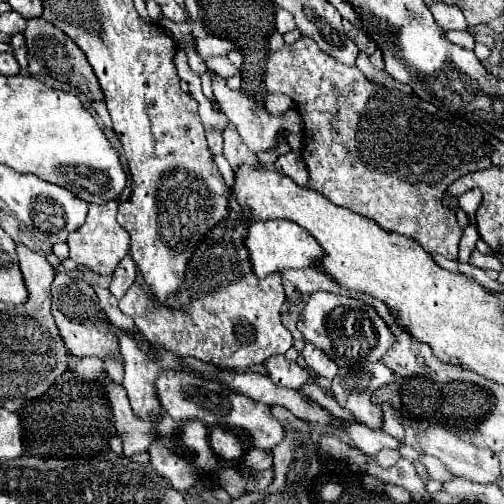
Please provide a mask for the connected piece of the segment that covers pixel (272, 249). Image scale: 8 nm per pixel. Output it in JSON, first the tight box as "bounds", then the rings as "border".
{"bounds":[247,220,325,278],"border":[[[267,220],[267,222],[251,222],[249,234],[247,234],[247,250],[251,252],[251,264],[259,278],[265,278],[273,272],[281,272],[287,268],[309,268],[317,266],[325,252],[317,244],[317,240],[301,226],[289,220]]]}

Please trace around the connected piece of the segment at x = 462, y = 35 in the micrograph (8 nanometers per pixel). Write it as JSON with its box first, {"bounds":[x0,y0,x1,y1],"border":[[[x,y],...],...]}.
{"bounds":[445,32,475,50],"border":[[[447,32],[445,38],[447,38],[449,42],[453,42],[453,44],[457,44],[457,46],[465,48],[465,50],[473,50],[473,46],[475,46],[473,36],[467,34],[467,32]]]}

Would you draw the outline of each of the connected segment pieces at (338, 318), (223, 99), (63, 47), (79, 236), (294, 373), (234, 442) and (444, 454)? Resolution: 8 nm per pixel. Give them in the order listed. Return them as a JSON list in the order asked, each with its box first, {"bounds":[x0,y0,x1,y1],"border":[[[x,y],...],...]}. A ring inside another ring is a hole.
[{"bounds":[297,292,395,368],"border":[[[315,292],[305,304],[297,328],[303,332],[307,342],[323,348],[323,352],[327,352],[327,356],[337,366],[353,368],[361,362],[381,362],[395,344],[391,328],[371,304],[359,298],[339,296],[333,292]]]},{"bounds":[211,74,303,152],"border":[[[211,74],[211,82],[213,82],[213,94],[215,94],[215,102],[219,104],[219,108],[227,114],[227,118],[237,126],[243,142],[249,146],[249,150],[253,152],[261,152],[261,150],[269,150],[277,144],[277,134],[281,130],[289,130],[289,132],[303,132],[303,120],[299,116],[297,110],[289,110],[285,114],[275,116],[269,114],[261,102],[253,100],[251,96],[247,96],[241,90],[231,90],[225,82],[223,76],[219,74]]]},{"bounds":[23,18,103,100],"border":[[[31,18],[27,20],[27,28],[23,32],[27,42],[27,60],[29,60],[29,74],[43,80],[45,84],[55,86],[55,80],[65,82],[69,86],[79,88],[89,100],[103,100],[103,92],[99,88],[97,76],[93,74],[91,64],[87,64],[87,58],[79,50],[77,44],[73,44],[71,38],[63,36],[59,28],[49,24],[43,18]]]},{"bounds":[67,202,129,276],"border":[[[117,202],[111,204],[89,204],[89,214],[79,228],[79,232],[73,232],[73,236],[67,240],[69,244],[69,258],[87,270],[93,270],[97,274],[109,276],[113,268],[119,264],[119,260],[129,252],[129,232],[117,222]]]},{"bounds":[265,356,317,388],"border":[[[271,356],[271,360],[265,360],[265,366],[269,370],[271,380],[279,386],[287,388],[301,388],[305,384],[315,384],[317,378],[307,370],[301,368],[295,362],[289,362],[285,356]]]},{"bounds":[209,428,243,460],"border":[[[211,428],[209,444],[213,452],[223,460],[239,460],[243,456],[243,444],[239,438],[235,438],[233,432],[223,428]]]},{"bounds":[415,426,501,484],"border":[[[427,426],[427,428],[421,428],[419,432],[415,432],[415,438],[421,446],[421,450],[427,454],[427,456],[435,456],[443,462],[443,466],[459,476],[459,478],[465,478],[469,482],[477,482],[477,484],[497,484],[497,480],[501,478],[501,472],[499,472],[499,460],[497,460],[497,454],[493,454],[491,450],[483,450],[483,448],[477,448],[473,446],[467,438],[463,436],[451,436],[451,432],[447,432],[443,426]]]}]

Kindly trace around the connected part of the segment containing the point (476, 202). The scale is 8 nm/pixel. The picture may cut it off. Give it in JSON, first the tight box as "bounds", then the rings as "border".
{"bounds":[459,188,483,220],"border":[[[479,188],[467,190],[467,192],[459,198],[459,206],[467,212],[467,216],[469,216],[471,220],[475,218],[475,212],[477,212],[477,208],[481,206],[481,202],[483,202],[483,194],[481,194]]]}

